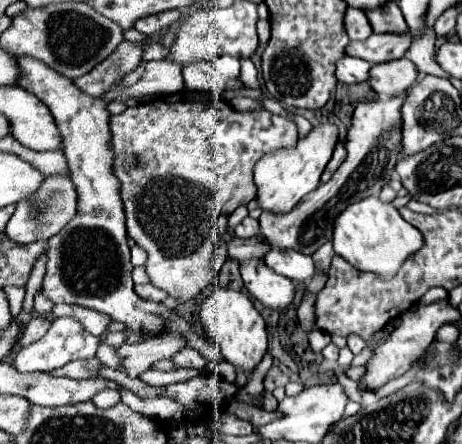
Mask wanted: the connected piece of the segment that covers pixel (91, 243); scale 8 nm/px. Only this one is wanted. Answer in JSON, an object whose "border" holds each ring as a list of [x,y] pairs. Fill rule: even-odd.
{"border":[[[18,57],[18,61],[22,69],[18,85],[42,99],[42,103],[46,103],[54,115],[62,135],[62,149],[68,159],[72,181],[78,189],[78,215],[48,241],[50,249],[42,293],[52,303],[74,303],[96,309],[144,337],[156,337],[170,331],[168,323],[172,321],[174,311],[164,303],[140,299],[134,293],[124,207],[118,181],[114,173],[110,173],[112,147],[108,127],[110,113],[106,109],[106,101],[86,95],[74,85],[72,79],[66,79],[44,63],[38,63],[38,59]]]}

